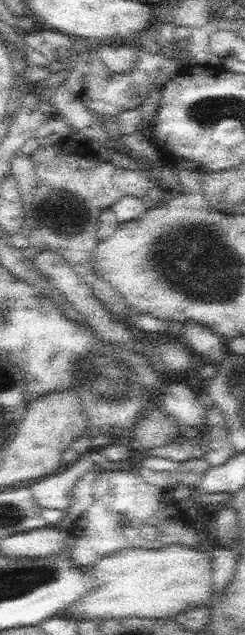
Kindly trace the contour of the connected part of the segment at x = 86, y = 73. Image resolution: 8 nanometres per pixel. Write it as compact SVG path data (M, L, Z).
M94 44L88 53L81 53L72 59L72 67L70 76L66 80L70 91L78 95L81 101L85 102L103 121L105 117L118 117L126 110L138 108L148 96L153 82L166 84L178 76L179 71L183 69L183 64L162 52L152 54L140 50L136 66L132 70L115 73L99 59Z

